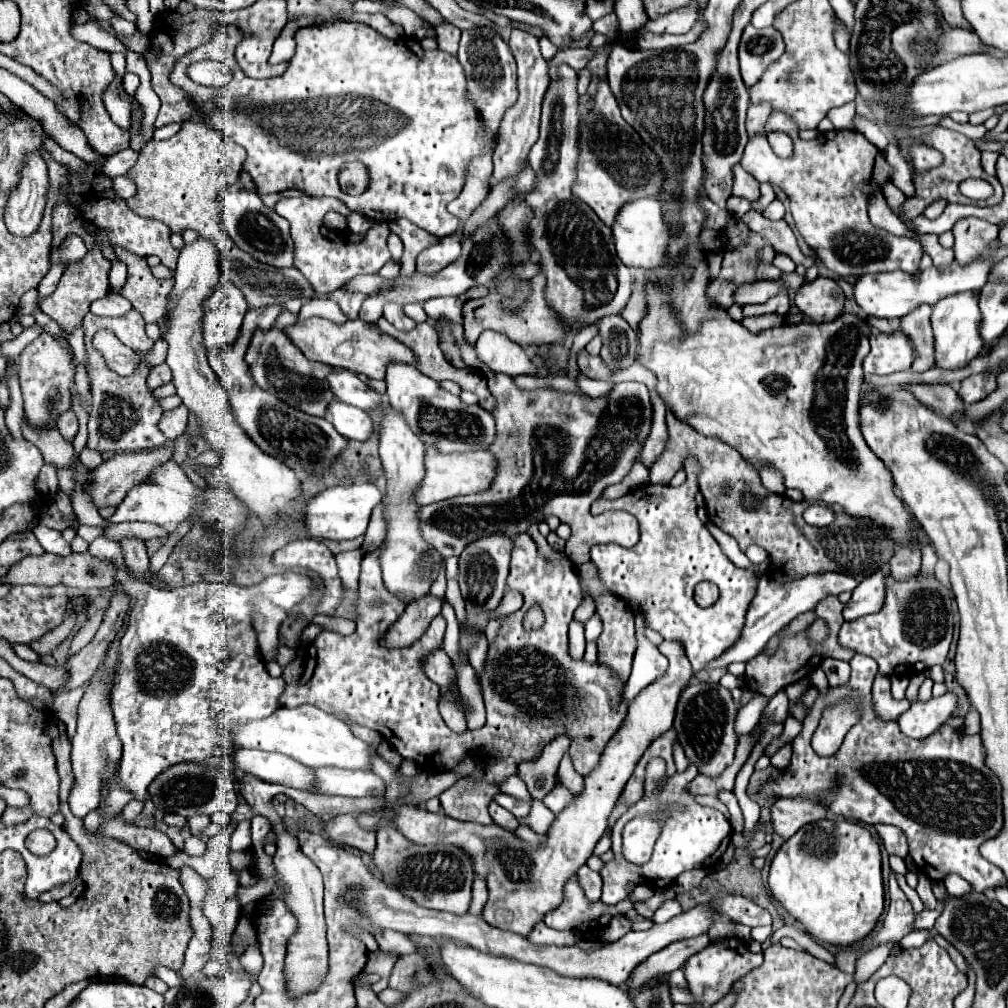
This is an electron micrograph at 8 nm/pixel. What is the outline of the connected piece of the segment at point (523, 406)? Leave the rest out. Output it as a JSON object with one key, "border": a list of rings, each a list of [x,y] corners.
{"border":[[[451,324],[453,336],[461,348],[463,360],[467,366],[477,368],[485,374],[489,382],[489,390],[495,398],[495,408],[491,410],[495,424],[497,424],[497,438],[489,446],[489,452],[497,460],[497,478],[491,482],[491,486],[477,494],[467,496],[455,496],[443,502],[435,502],[429,506],[419,508],[419,530],[423,540],[435,548],[443,558],[459,556],[463,548],[485,536],[485,534],[509,534],[517,536],[527,530],[527,526],[535,522],[543,522],[543,516],[553,514],[561,522],[565,522],[571,528],[571,536],[565,544],[567,558],[579,566],[589,562],[589,550],[593,544],[619,544],[623,548],[635,546],[639,540],[639,524],[637,519],[624,511],[608,511],[597,516],[591,516],[589,508],[591,502],[601,496],[601,492],[609,484],[619,484],[633,468],[633,464],[641,458],[643,444],[649,436],[651,422],[653,422],[653,404],[649,398],[649,390],[645,384],[639,382],[621,382],[615,384],[613,390],[607,396],[591,398],[591,396],[579,396],[549,388],[539,390],[519,390],[513,384],[513,378],[507,374],[495,374],[489,368],[481,366],[481,362],[475,356],[473,346],[465,346],[461,342],[463,338],[463,326]]]}

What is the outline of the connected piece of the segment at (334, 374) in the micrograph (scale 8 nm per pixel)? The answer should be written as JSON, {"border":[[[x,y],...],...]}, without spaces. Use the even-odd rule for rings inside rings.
{"border":[[[333,368],[325,380],[327,380],[333,396],[339,398],[341,402],[357,406],[361,410],[371,410],[371,408],[381,406],[381,396],[377,392],[373,392],[367,384],[363,384],[359,380],[359,376],[351,370]]]}

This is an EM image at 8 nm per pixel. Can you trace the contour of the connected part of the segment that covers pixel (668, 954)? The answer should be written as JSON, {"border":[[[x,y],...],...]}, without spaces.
{"border":[[[699,934],[695,938],[677,940],[669,946],[665,946],[663,950],[659,950],[657,954],[651,954],[645,962],[641,962],[641,966],[637,966],[637,970],[633,970],[633,974],[629,976],[625,986],[637,986],[637,982],[645,982],[645,978],[653,978],[653,974],[673,972],[673,970],[681,968],[691,954],[697,954],[699,950],[707,948],[709,944],[711,944],[709,934]]]}

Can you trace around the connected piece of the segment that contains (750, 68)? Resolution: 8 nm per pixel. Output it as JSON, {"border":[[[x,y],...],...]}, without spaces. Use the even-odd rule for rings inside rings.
{"border":[[[747,24],[745,30],[743,30],[743,36],[741,36],[741,44],[739,44],[739,64],[741,64],[741,76],[743,76],[745,86],[751,88],[755,82],[759,82],[759,78],[765,72],[765,68],[771,62],[775,62],[783,54],[783,50],[785,50],[783,38],[781,38],[781,34],[775,28],[757,30],[755,26]]]}

